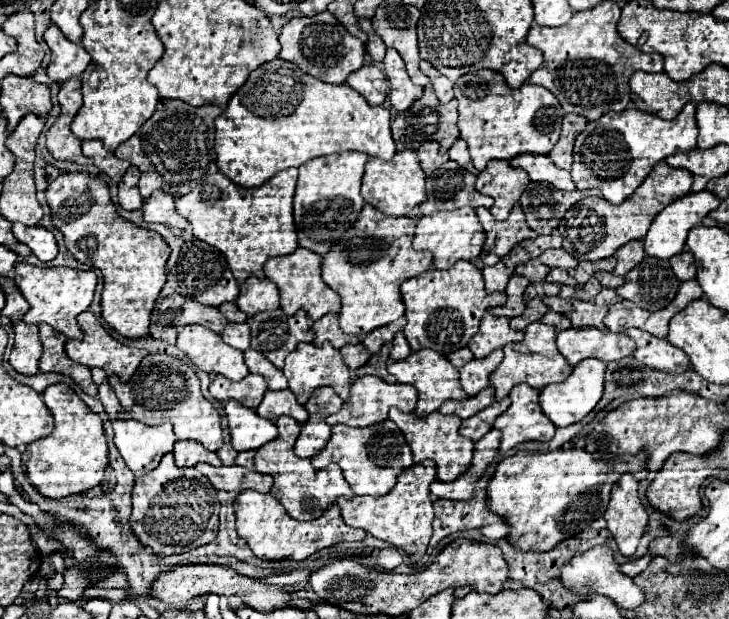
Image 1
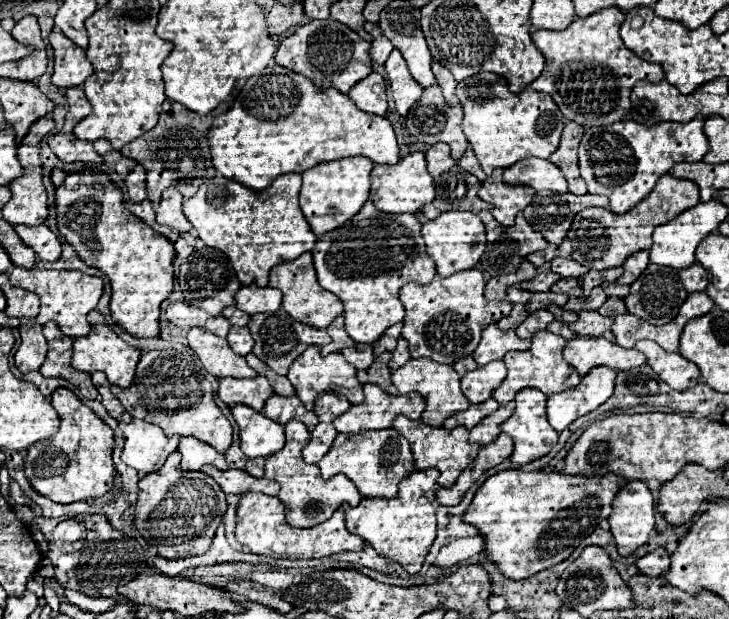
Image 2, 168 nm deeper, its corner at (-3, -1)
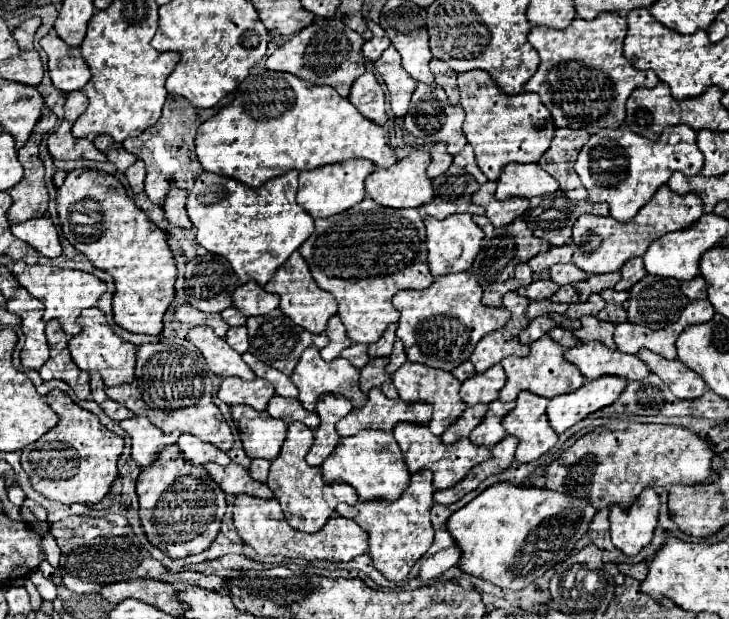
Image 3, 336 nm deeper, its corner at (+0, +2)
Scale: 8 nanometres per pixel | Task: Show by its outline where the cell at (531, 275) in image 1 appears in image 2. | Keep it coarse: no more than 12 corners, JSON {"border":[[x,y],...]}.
{"border":[[551,270],[539,272],[521,288],[529,292],[549,292],[559,276]]}

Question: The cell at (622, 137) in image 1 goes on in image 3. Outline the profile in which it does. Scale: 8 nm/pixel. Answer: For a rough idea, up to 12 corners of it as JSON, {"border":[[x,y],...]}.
{"border":[[602,129],[574,169],[630,221],[674,171],[698,175],[696,131]]}

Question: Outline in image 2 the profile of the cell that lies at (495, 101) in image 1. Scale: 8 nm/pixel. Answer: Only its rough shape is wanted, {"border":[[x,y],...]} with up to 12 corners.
{"border":[[503,76],[457,84],[463,132],[487,176],[557,150],[551,96]]}

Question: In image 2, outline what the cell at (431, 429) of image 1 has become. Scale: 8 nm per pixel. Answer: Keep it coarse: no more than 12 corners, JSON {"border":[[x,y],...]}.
{"border":[[405,416],[393,428],[409,440],[417,470],[437,468],[453,486],[481,446],[467,428],[447,432]]}

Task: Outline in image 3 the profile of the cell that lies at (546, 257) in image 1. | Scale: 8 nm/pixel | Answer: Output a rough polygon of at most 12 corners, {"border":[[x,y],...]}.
{"border":[[572,263],[550,267],[550,279],[558,285],[570,285],[588,279]]}

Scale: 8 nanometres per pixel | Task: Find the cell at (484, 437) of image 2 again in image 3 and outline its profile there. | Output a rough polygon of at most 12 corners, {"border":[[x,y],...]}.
{"border":[[494,401],[470,433],[474,445],[492,447],[506,437],[502,417],[514,403]]}

